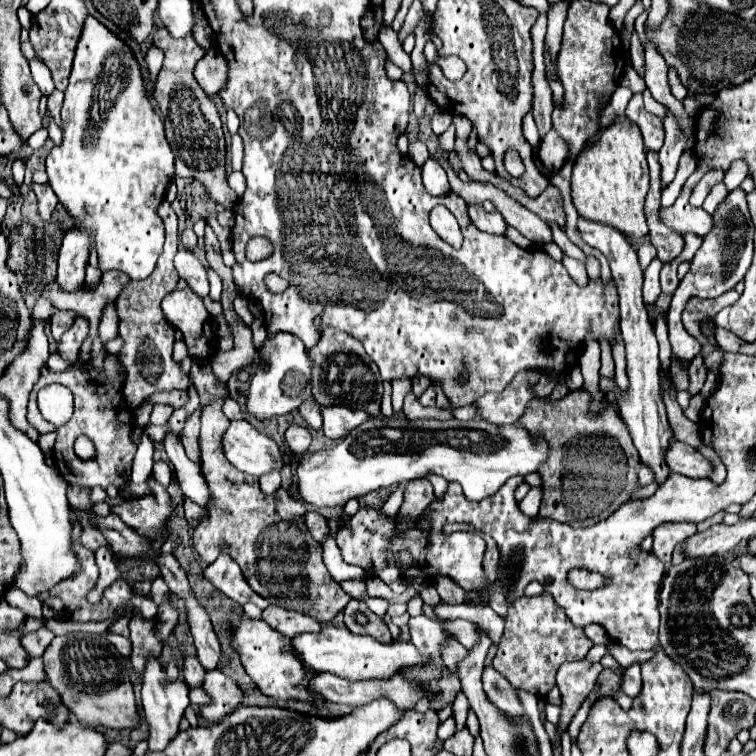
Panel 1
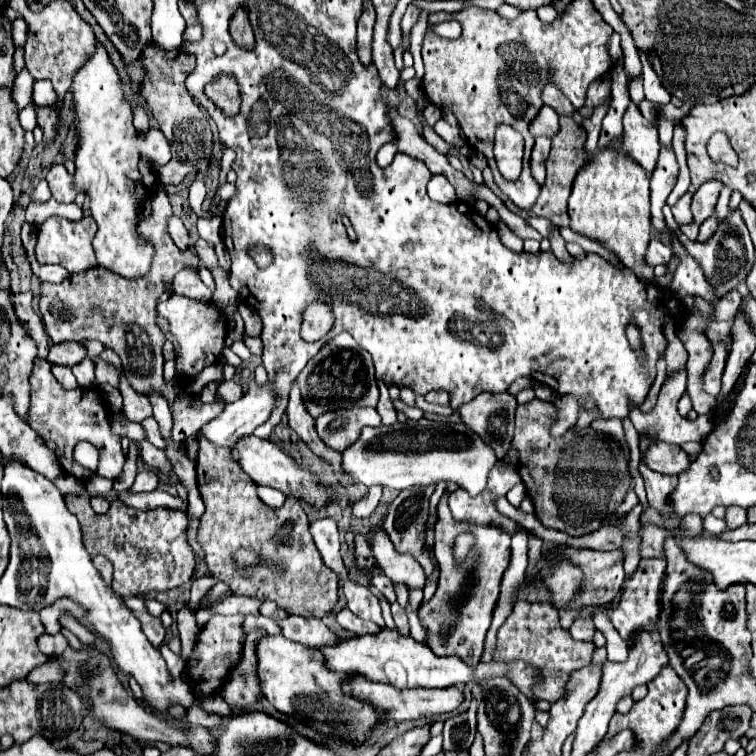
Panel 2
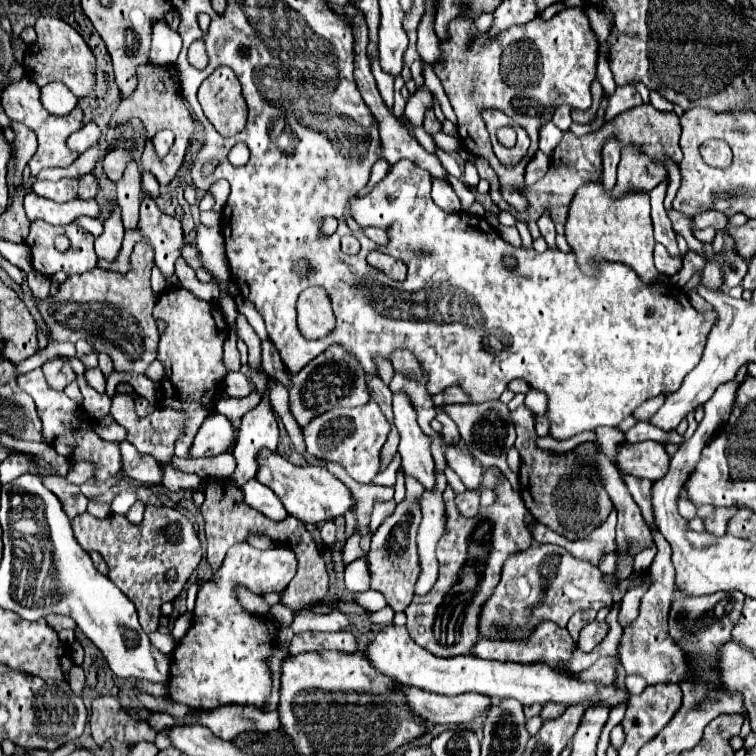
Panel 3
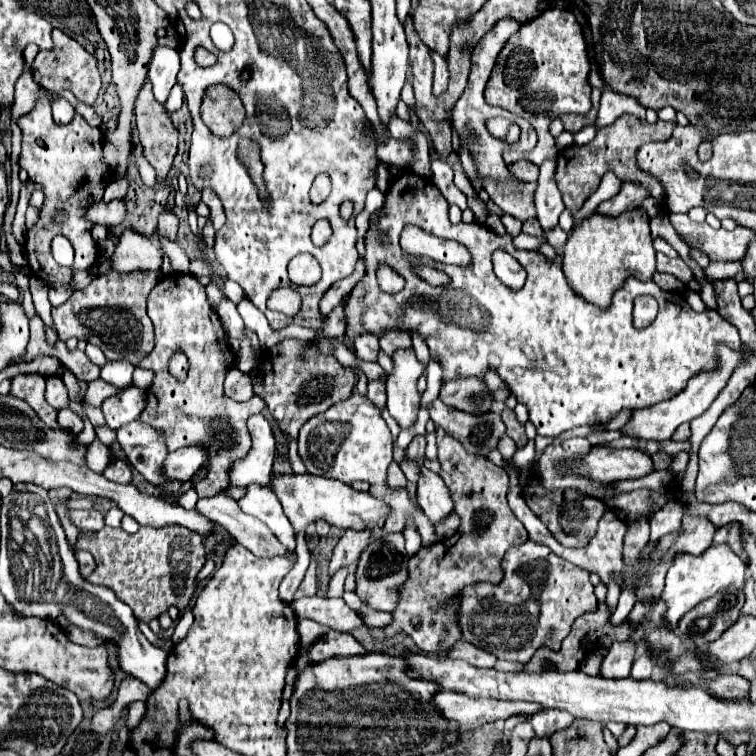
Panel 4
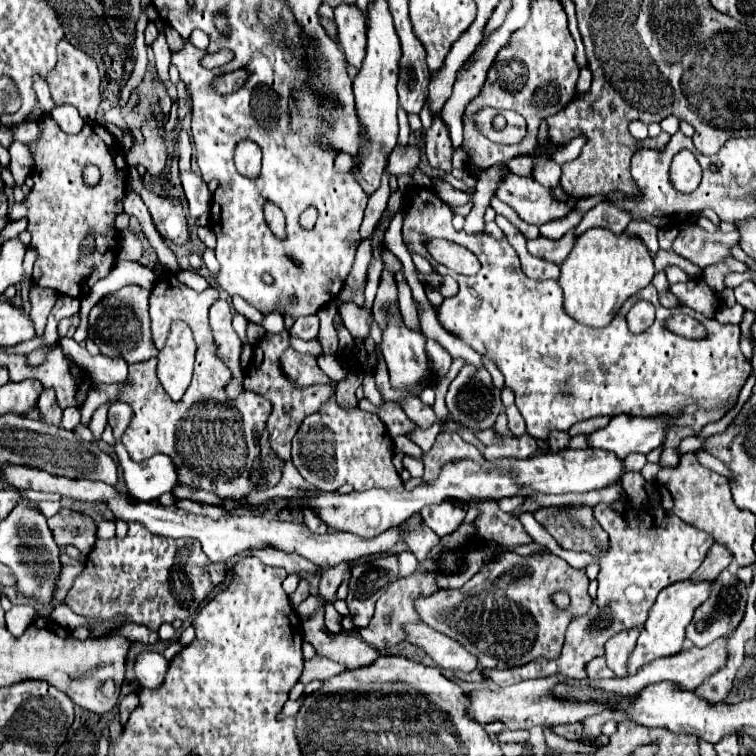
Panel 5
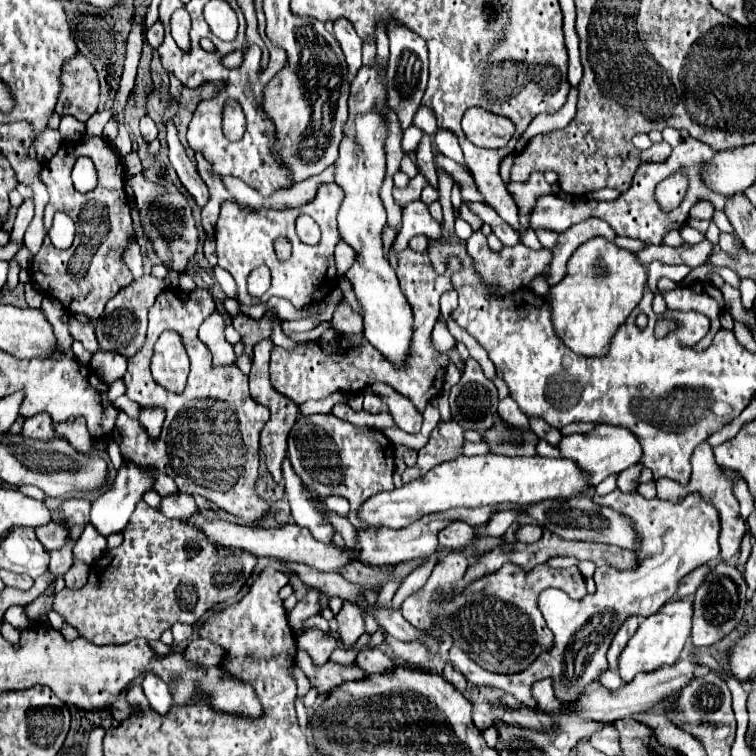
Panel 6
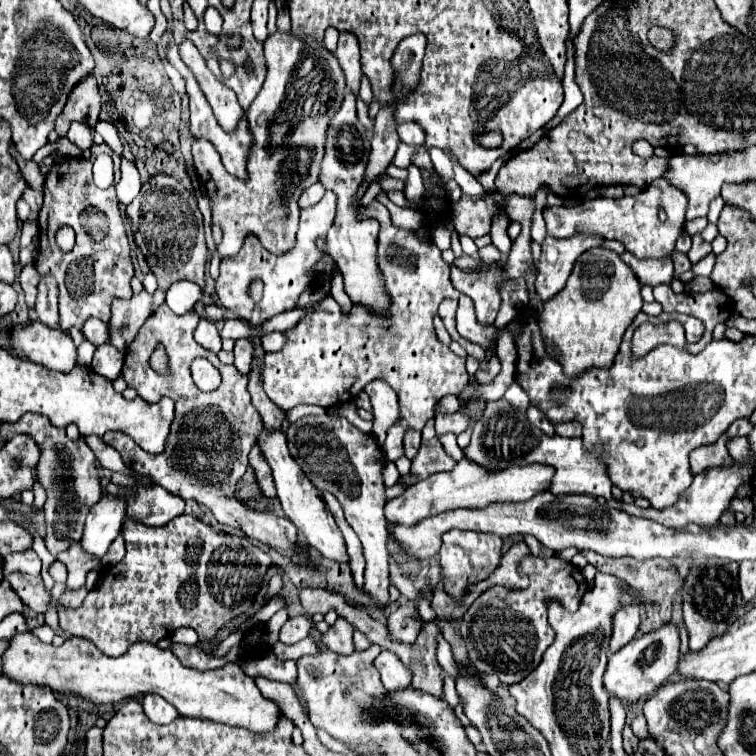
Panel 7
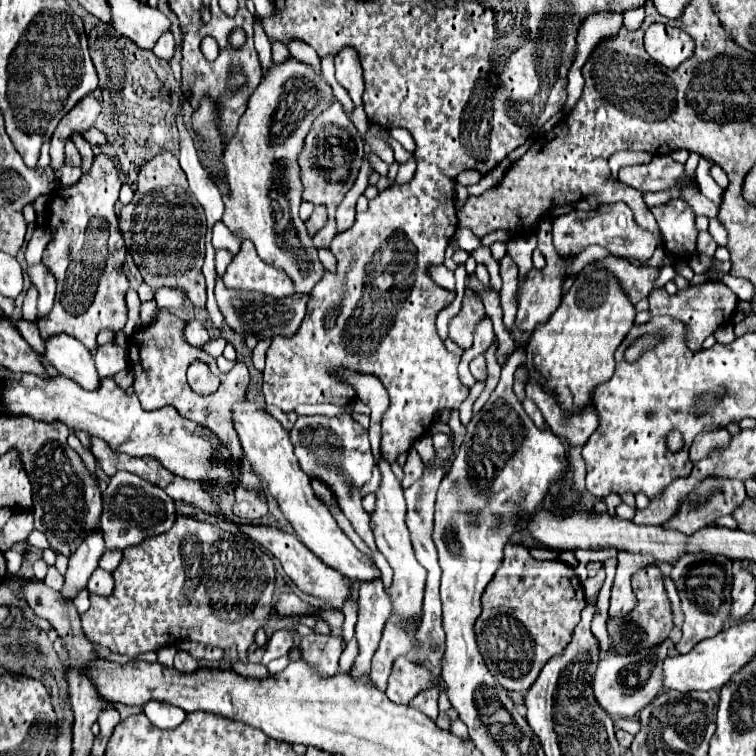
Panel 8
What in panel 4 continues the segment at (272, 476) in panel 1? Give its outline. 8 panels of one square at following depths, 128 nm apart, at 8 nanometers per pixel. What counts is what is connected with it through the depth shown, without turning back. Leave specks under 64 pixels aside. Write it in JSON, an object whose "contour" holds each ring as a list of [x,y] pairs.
{"contour":[[[248,484],[246,494],[238,500],[238,506],[246,514],[252,514],[258,520],[262,520],[288,550],[296,548],[294,528],[292,528],[292,524],[288,524],[288,518],[284,516],[284,510],[280,508],[276,494],[272,490],[268,490],[268,486]]]}

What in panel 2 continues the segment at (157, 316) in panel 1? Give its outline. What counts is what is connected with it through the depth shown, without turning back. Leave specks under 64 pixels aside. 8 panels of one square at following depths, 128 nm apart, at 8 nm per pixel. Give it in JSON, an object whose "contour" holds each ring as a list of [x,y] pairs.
{"contour":[[[158,184],[156,194],[152,196],[152,212],[140,222],[142,224],[140,232],[148,236],[156,246],[152,270],[146,276],[138,280],[128,280],[128,278],[116,276],[106,268],[96,266],[86,272],[72,274],[62,284],[50,284],[50,282],[40,284],[42,322],[54,344],[60,344],[64,340],[102,342],[106,348],[114,350],[122,358],[128,382],[138,394],[162,392],[162,396],[168,402],[172,402],[178,396],[180,382],[176,378],[166,380],[162,374],[164,370],[162,346],[166,342],[166,334],[156,324],[156,316],[158,316],[156,304],[158,304],[158,298],[168,290],[168,286],[172,284],[172,278],[180,272],[180,268],[190,262],[190,256],[182,256],[174,240],[168,236],[170,216],[172,216],[170,200],[162,184]]]}

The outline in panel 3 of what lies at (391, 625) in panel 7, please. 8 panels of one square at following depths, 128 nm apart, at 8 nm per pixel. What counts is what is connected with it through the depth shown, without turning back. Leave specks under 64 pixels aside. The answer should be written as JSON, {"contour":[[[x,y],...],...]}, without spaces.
{"contour":[[[532,544],[530,548],[526,548],[506,560],[504,570],[502,570],[502,580],[482,608],[480,632],[482,632],[482,636],[488,636],[488,638],[514,638],[514,640],[518,640],[518,638],[526,638],[528,632],[532,632],[534,626],[542,620],[552,620],[558,626],[566,628],[570,616],[578,610],[584,610],[584,608],[602,610],[602,608],[612,606],[612,588],[616,584],[606,582],[604,576],[606,574],[600,572],[598,566],[592,566],[586,560],[576,560],[568,550],[564,550],[560,546]]]}

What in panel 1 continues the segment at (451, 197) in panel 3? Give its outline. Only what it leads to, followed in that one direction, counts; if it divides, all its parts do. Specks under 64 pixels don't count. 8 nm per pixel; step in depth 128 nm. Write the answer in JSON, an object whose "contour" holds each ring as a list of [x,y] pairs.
{"contour":[[[428,158],[428,160],[422,164],[422,180],[424,180],[426,190],[428,190],[432,196],[446,194],[448,188],[450,188],[448,176],[446,176],[444,168],[440,168],[440,162],[434,160],[434,158]]]}

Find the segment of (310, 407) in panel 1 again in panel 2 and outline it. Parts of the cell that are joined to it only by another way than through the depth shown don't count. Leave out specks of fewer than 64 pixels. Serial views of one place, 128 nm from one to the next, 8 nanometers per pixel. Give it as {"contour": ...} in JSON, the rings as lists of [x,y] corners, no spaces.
{"contour":[[[296,381],[292,383],[291,391],[289,394],[288,408],[288,422],[290,428],[310,446],[312,452],[316,452],[318,456],[326,458],[332,464],[332,470],[338,468],[340,464],[340,452],[328,448],[322,444],[320,436],[316,436],[316,420],[310,416],[310,412],[304,408],[302,396],[300,396],[300,389]]]}

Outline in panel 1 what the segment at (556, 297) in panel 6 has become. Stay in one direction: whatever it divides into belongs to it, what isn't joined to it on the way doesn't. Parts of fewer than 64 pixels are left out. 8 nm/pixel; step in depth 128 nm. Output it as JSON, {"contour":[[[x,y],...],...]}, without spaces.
{"contour":[[[628,120],[614,122],[596,134],[594,144],[584,144],[572,168],[572,202],[582,218],[610,224],[632,242],[648,234],[644,218],[644,198],[648,192],[648,164],[640,128]]]}

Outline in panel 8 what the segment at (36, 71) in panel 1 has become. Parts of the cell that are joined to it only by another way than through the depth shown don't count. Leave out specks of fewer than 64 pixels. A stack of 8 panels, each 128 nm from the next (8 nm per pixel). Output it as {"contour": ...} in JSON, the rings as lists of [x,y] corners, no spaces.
{"contour":[[[76,132],[76,134],[72,134],[72,136],[70,136],[70,140],[76,144],[76,148],[78,148],[80,156],[82,156],[82,172],[88,172],[88,168],[90,168],[90,164],[92,164],[92,158],[94,158],[90,142],[88,142],[88,140],[84,140],[84,138],[82,138],[82,134],[78,134],[78,132]]]}

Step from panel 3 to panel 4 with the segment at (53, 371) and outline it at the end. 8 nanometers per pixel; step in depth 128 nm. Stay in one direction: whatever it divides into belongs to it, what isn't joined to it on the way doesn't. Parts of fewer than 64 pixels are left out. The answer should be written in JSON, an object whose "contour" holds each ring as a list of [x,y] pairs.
{"contour":[[[46,376],[46,400],[56,410],[62,410],[70,404],[68,388],[64,386],[60,376]]]}

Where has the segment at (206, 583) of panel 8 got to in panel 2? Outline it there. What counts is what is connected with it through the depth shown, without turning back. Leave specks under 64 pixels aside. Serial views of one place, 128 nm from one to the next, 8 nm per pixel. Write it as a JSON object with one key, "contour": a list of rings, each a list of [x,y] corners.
{"contour":[[[88,492],[80,496],[72,496],[72,494],[66,496],[66,506],[82,526],[84,548],[88,550],[90,556],[102,554],[112,562],[114,592],[124,598],[128,608],[132,608],[132,614],[140,620],[148,640],[156,648],[160,648],[160,644],[164,642],[166,628],[162,626],[160,618],[148,614],[144,600],[140,596],[154,590],[168,590],[192,580],[196,558],[186,540],[186,528],[188,528],[186,514],[182,510],[170,510],[170,508],[136,510],[122,504],[120,500],[114,500],[106,514],[96,514],[90,506]]]}

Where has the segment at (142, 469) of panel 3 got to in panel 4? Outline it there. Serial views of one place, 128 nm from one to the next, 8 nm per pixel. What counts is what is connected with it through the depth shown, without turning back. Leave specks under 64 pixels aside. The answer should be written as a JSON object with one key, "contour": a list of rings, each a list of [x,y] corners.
{"contour":[[[118,458],[112,466],[108,466],[104,470],[104,476],[116,484],[130,484],[132,482],[132,466],[128,464],[128,460]]]}

